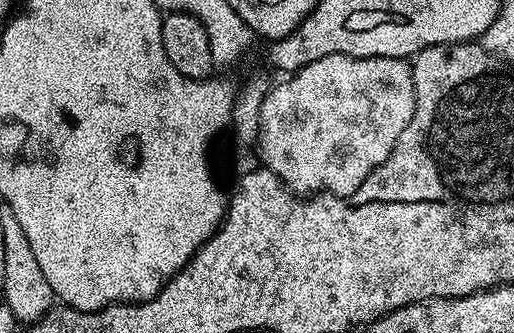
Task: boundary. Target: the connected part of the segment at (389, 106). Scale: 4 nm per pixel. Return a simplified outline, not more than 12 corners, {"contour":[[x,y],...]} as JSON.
{"contour":[[329,54],[264,91],[257,160],[352,196],[415,109],[406,59]]}

